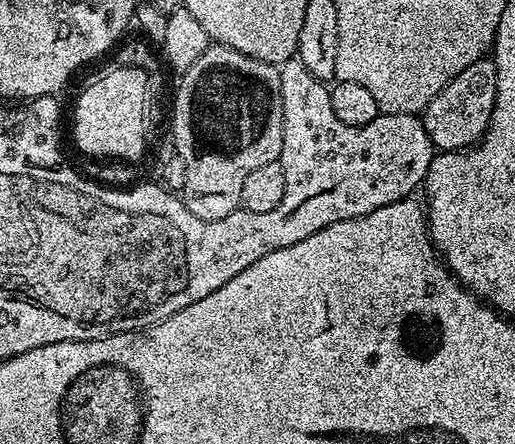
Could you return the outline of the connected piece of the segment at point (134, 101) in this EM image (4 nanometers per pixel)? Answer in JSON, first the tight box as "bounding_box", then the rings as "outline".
{"bounding_box":[72,64,153,162],"outline":[[[129,64],[117,65],[117,70],[101,76],[92,82],[76,98],[76,107],[72,110],[72,138],[76,146],[84,154],[92,158],[117,158],[120,162],[136,162],[144,154],[146,143],[143,133],[144,121],[148,119],[153,91],[148,91],[150,74]]]}

